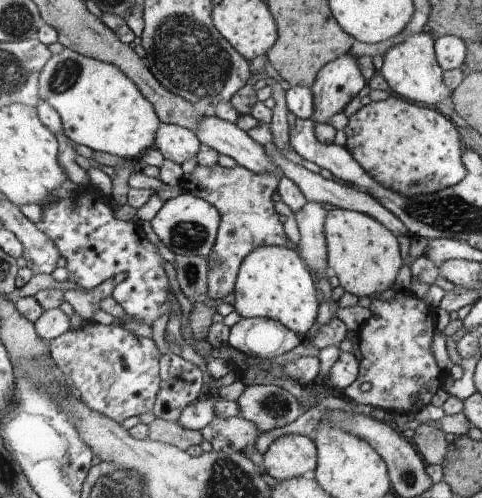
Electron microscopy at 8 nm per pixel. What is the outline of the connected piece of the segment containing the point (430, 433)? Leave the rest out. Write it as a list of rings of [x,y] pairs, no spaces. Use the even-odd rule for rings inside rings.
[[[421,423],[415,430],[411,442],[427,465],[440,465],[449,445],[445,433],[433,423]]]

